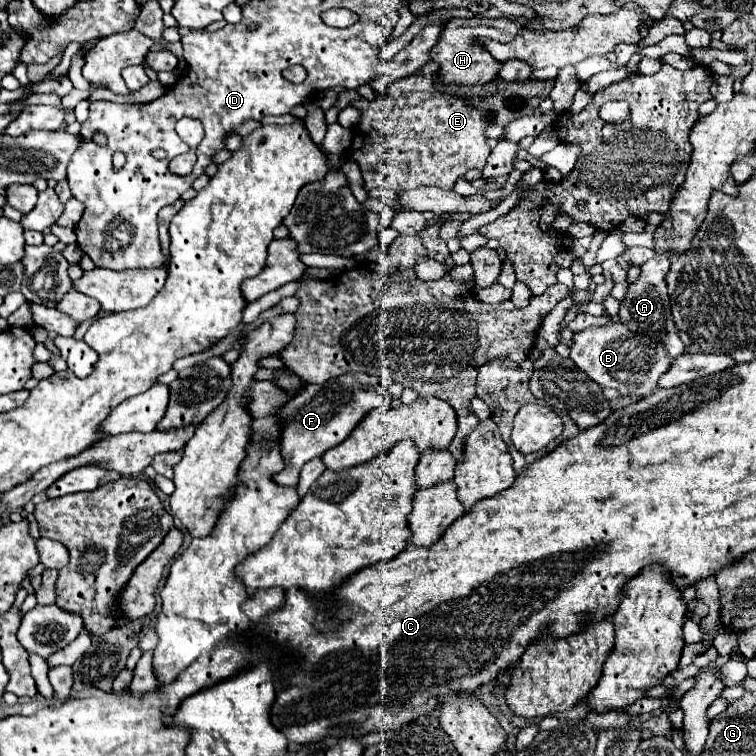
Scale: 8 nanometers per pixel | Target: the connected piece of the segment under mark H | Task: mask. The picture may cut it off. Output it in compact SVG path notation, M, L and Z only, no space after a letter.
M472 17L472 19L452 19L448 25L444 25L444 33L440 35L440 41L436 49L432 49L430 57L440 63L440 79L444 85L484 85L496 79L500 71L500 61L496 61L480 43L480 37L488 37L494 41L512 41L522 29L518 21L498 17L498 19L486 19L486 17Z

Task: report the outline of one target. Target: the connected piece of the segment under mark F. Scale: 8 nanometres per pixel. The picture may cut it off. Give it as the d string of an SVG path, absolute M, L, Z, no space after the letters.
M346 373L322 385L306 385L306 389L290 399L280 411L284 423L282 457L286 461L286 467L274 481L280 485L298 485L298 475L306 461L310 461L312 457L322 457L328 449L340 445L368 411L390 409L390 401L392 395L388 387L378 377L364 373Z

